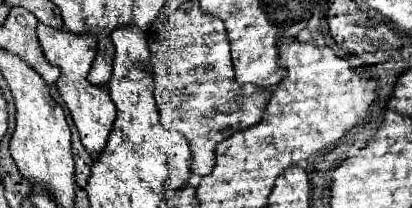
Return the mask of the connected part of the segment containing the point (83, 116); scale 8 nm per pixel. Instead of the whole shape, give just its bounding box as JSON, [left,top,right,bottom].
[36,23,116,155]

